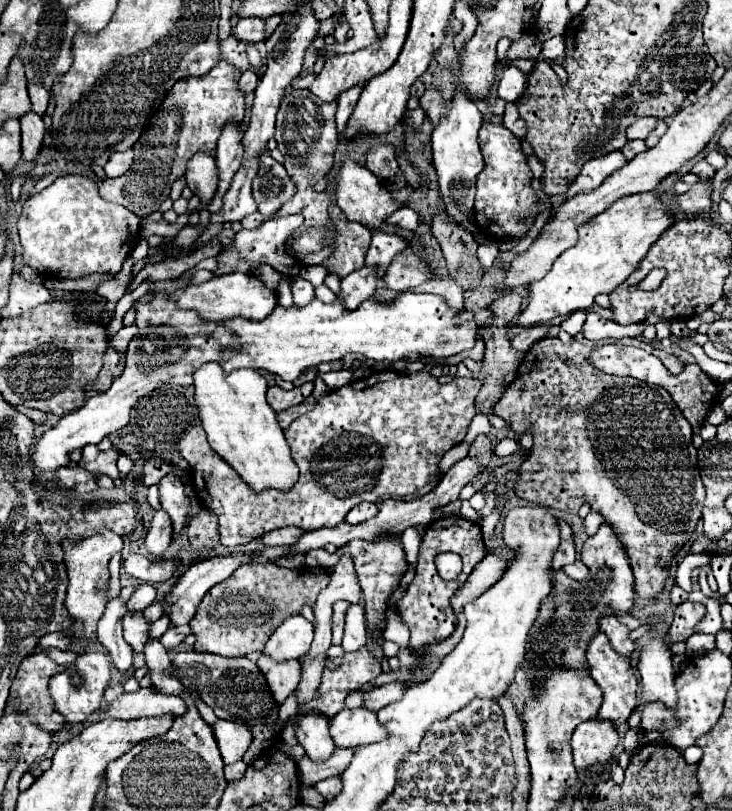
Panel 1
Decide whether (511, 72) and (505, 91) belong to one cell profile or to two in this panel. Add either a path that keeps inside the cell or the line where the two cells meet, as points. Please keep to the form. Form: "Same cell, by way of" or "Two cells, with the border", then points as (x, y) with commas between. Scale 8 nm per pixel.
Same cell, by way of (508, 82)

